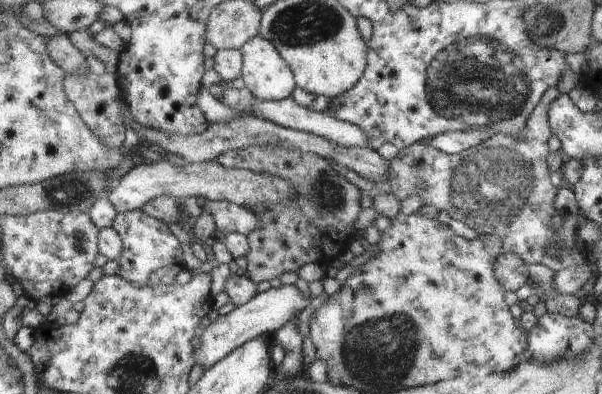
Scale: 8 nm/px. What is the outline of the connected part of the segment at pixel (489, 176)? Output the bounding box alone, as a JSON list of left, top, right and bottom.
[329,87,586,272]

